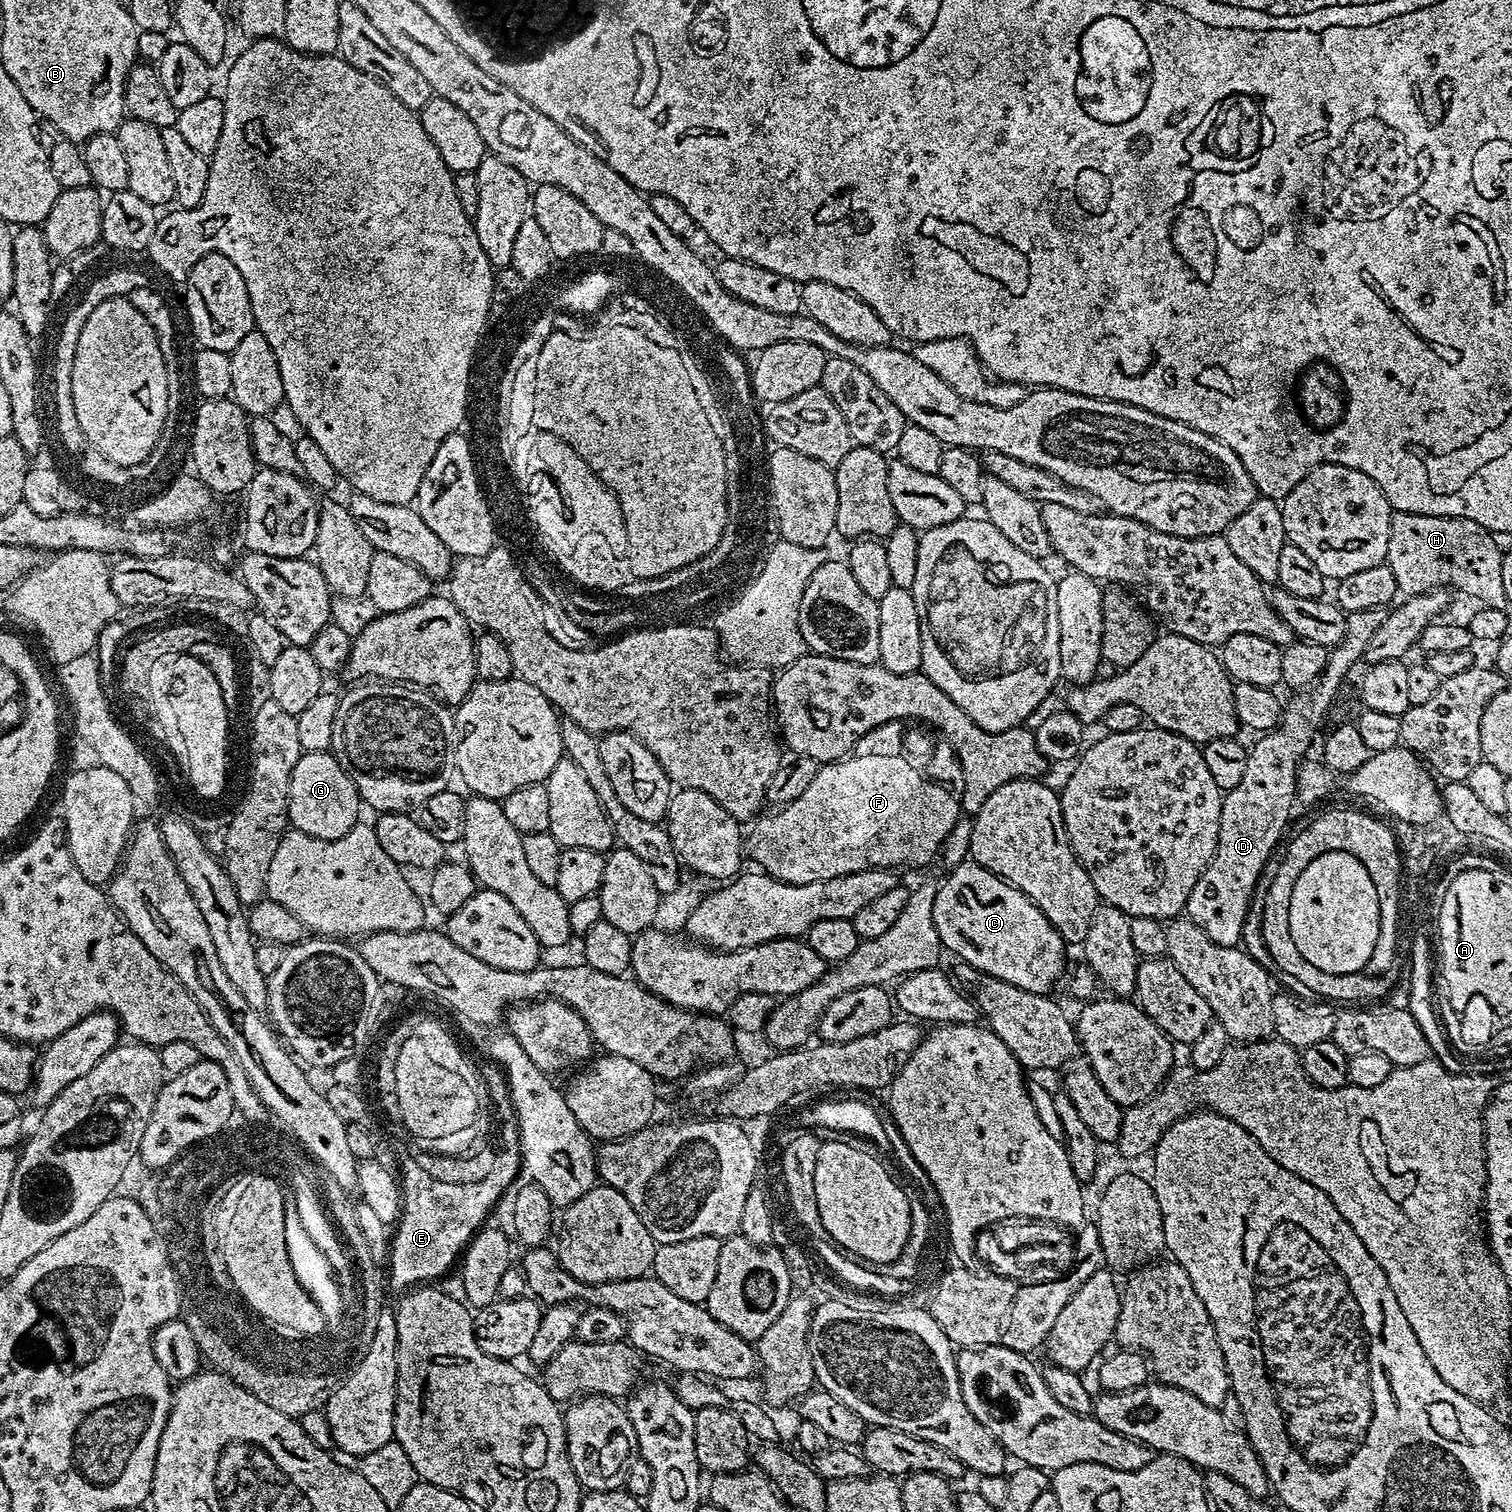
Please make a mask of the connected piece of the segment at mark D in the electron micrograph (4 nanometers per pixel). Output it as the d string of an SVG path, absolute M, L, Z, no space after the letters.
M1388 608L1347 613L1345 639L1329 651L1324 675L1311 690L1291 697L1293 700L1289 704L1287 702L1276 729L1261 735L1257 739L1260 741L1250 748L1242 782L1238 782L1234 790L1223 793L1216 853L1208 863L1208 869L1198 878L1186 909L1192 923L1198 925L1213 943L1220 944L1223 948L1234 948L1241 943L1239 940L1244 932L1244 919L1248 916L1248 903L1253 903L1257 881L1266 868L1264 863L1275 850L1276 843L1288 824L1292 804L1297 803L1297 769L1308 756L1308 747L1311 746L1344 675L1356 663L1365 659L1366 646L1378 626L1386 622L1388 613Z

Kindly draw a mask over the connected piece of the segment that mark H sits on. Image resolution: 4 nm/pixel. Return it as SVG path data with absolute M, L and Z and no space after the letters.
M1393 511L1386 563L1405 597L1457 588L1465 597L1478 598L1481 605L1504 610L1510 601L1502 588L1502 544L1496 540L1493 533L1466 518Z

